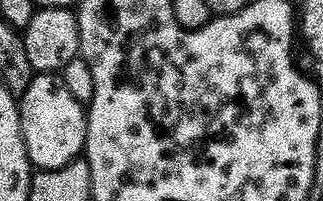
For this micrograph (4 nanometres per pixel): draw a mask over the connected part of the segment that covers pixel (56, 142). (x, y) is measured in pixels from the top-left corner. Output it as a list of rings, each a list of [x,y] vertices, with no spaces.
[[[55,74],[32,75],[29,86],[18,97],[19,125],[27,158],[36,169],[65,166],[76,159],[87,143],[87,113],[84,105],[69,94],[62,79]]]

